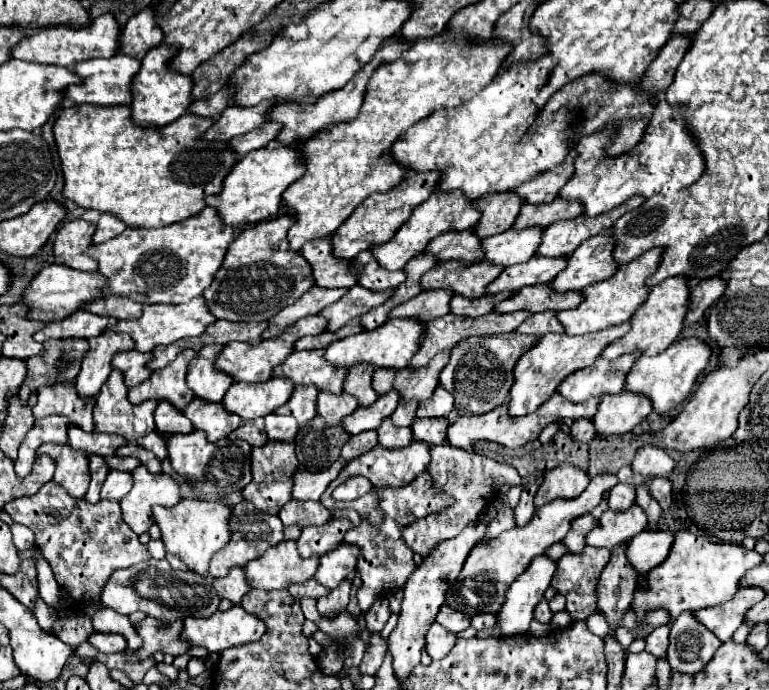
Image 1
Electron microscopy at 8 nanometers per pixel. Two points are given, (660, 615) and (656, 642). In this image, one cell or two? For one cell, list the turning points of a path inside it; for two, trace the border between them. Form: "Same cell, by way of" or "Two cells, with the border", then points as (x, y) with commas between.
Two cells, with the border (647, 633), (651, 633), (653, 630), (655, 630), (655, 628), (658, 628), (659, 626), (664, 626), (665, 624), (670, 625)

